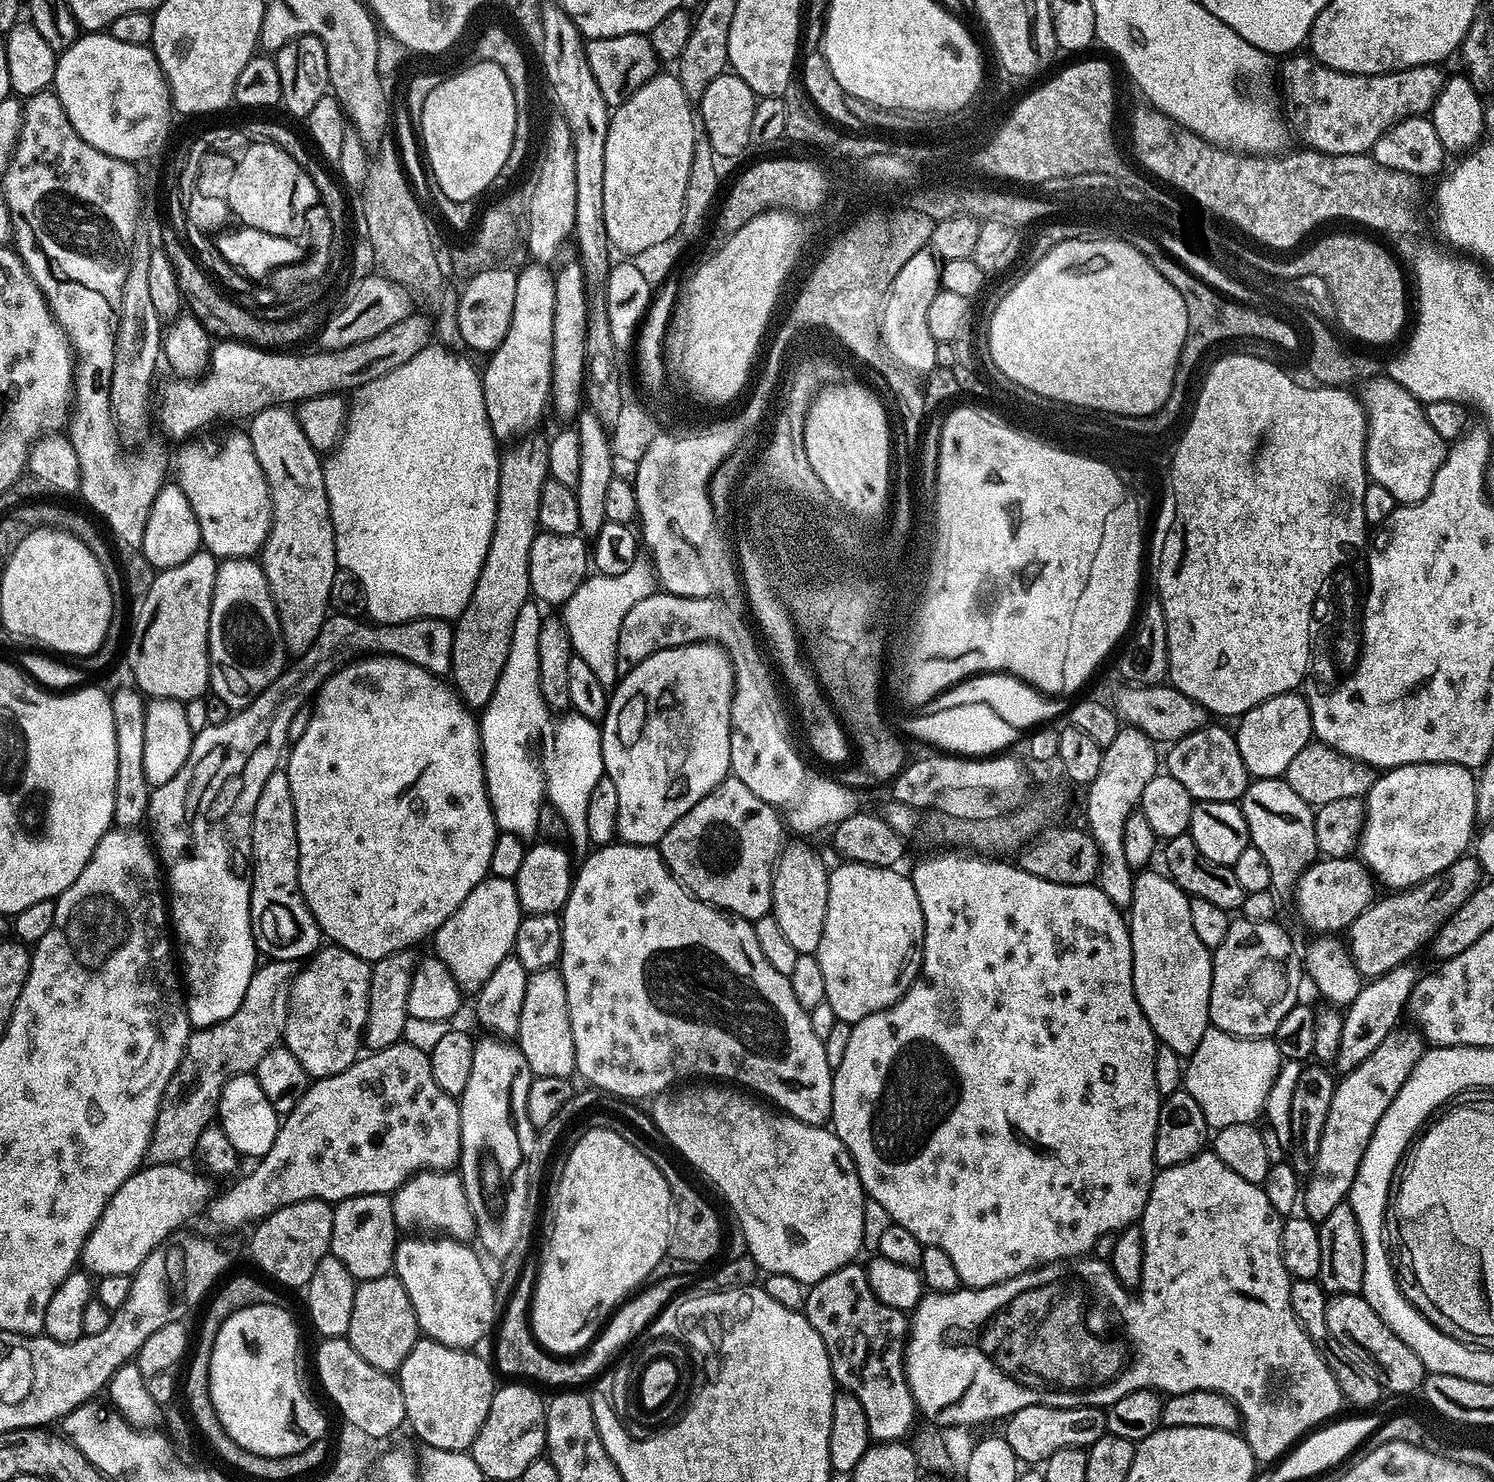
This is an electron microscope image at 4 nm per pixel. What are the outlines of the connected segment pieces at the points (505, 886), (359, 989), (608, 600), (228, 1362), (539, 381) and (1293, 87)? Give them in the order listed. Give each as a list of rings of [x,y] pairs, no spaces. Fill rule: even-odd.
[[[489,874],[482,882],[478,882],[478,886],[474,886],[474,890],[470,890],[470,894],[466,894],[466,902],[462,902],[462,906],[458,906],[458,910],[454,910],[454,914],[450,914],[446,922],[442,922],[442,926],[434,933],[434,941],[436,940],[434,955],[448,967],[461,993],[479,993],[490,978],[490,974],[494,974],[500,963],[513,955],[521,919],[522,909],[518,902],[515,883],[511,879]]]
[[[335,946],[321,947],[307,964],[308,968],[301,967],[297,971],[290,985],[289,1031],[282,1040],[309,1077],[336,1076],[353,1064],[362,1052],[372,964],[350,950]]]
[[[638,558],[626,574],[617,576],[601,576],[599,574],[589,575],[574,590],[574,594],[562,606],[562,621],[568,630],[571,640],[572,651],[581,656],[598,674],[598,682],[609,690],[616,687],[618,683],[618,653],[621,646],[620,631],[623,619],[629,614],[632,607],[654,592],[654,572],[649,561]]]
[[[240,1306],[235,1309],[234,1314],[228,1314],[221,1322],[220,1332],[216,1335],[216,1341],[212,1344],[211,1355],[211,1390],[214,1410],[219,1413],[221,1424],[228,1429],[229,1435],[235,1437],[237,1443],[244,1445],[248,1451],[262,1456],[292,1455],[295,1452],[306,1450],[308,1444],[315,1442],[317,1438],[323,1437],[324,1416],[316,1412],[316,1406],[308,1397],[304,1384],[300,1381],[300,1372],[296,1369],[296,1359],[300,1356],[300,1332],[292,1325],[292,1316],[284,1308],[260,1308],[261,1306]]]
[[[528,262],[517,271],[510,330],[506,330],[506,338],[502,338],[496,351],[487,357],[488,365],[482,368],[486,414],[492,435],[500,442],[535,429],[532,427],[539,422],[544,407],[547,409],[550,404],[556,278],[553,269],[548,268],[551,267],[540,262]]]
[[[1301,54],[1293,55],[1284,64],[1284,80],[1282,76],[1282,92],[1288,95],[1289,102],[1298,109],[1298,114],[1296,120],[1301,124],[1300,128],[1304,134],[1302,135],[1303,141],[1309,146],[1311,144],[1320,144],[1320,151],[1324,151],[1325,148],[1332,148],[1330,155],[1338,154],[1360,154],[1360,153],[1371,153],[1372,148],[1378,142],[1378,138],[1382,138],[1384,132],[1389,132],[1390,129],[1396,125],[1399,120],[1406,120],[1409,116],[1423,116],[1425,114],[1431,113],[1433,104],[1436,103],[1438,94],[1440,93],[1442,87],[1442,75],[1440,76],[1440,68],[1434,64],[1423,64],[1422,66],[1414,66],[1413,68],[1402,68],[1398,72],[1384,72],[1380,76],[1356,76],[1352,72],[1339,72],[1333,68],[1325,68],[1323,66],[1315,66],[1316,68],[1311,68],[1308,65],[1309,57],[1307,55],[1300,56]]]

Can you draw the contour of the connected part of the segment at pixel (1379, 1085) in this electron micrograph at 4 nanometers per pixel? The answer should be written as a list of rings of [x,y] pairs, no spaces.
[[[1397,1026],[1386,1034],[1378,1048],[1352,1072],[1343,1073],[1337,1083],[1330,1110],[1326,1114],[1326,1126],[1322,1130],[1320,1145],[1314,1157],[1316,1165],[1312,1168],[1312,1177],[1302,1192],[1302,1212],[1313,1221],[1316,1212],[1331,1214],[1335,1208],[1345,1203],[1348,1191],[1354,1186],[1354,1178],[1362,1166],[1362,1158],[1366,1154],[1366,1146],[1390,1102],[1402,1090],[1406,1078],[1418,1066],[1426,1051],[1425,1041],[1419,1031],[1407,1032],[1403,1026]]]

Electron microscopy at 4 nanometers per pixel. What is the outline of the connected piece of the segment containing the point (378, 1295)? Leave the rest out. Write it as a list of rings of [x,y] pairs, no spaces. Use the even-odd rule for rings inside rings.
[[[395,1274],[362,1280],[355,1285],[353,1310],[346,1335],[354,1351],[380,1372],[399,1373],[404,1359],[418,1339],[415,1310],[404,1284]]]

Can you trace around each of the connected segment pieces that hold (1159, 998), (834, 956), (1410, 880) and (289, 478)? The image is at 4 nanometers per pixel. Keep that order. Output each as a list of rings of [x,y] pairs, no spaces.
[[[1143,871],[1132,885],[1132,902],[1130,905],[1130,912],[1132,912],[1132,920],[1130,916],[1130,931],[1132,933],[1132,985],[1134,986],[1134,994],[1138,998],[1138,1006],[1142,1010],[1142,1014],[1146,1014],[1147,1021],[1150,1022],[1157,1041],[1161,1045],[1166,1044],[1174,1053],[1183,1056],[1183,1058],[1188,1058],[1197,1049],[1204,1033],[1210,1026],[1208,1003],[1210,1002],[1210,986],[1212,985],[1212,952],[1201,942],[1198,934],[1194,934],[1194,926],[1190,922],[1190,906],[1188,905],[1190,897],[1188,893],[1181,890],[1163,871],[1160,871],[1161,873],[1152,871]]]
[[[840,862],[828,874],[828,905],[820,945],[815,958],[826,982],[826,1008],[848,1026],[898,1003],[911,984],[917,983],[924,964],[924,915],[911,879],[895,867],[874,868],[871,864]]]
[[[1404,764],[1377,775],[1372,781],[1372,788],[1366,793],[1366,819],[1358,844],[1363,863],[1379,879],[1381,876],[1392,890],[1415,888],[1447,872],[1450,865],[1465,855],[1473,843],[1472,827],[1478,824],[1477,783],[1473,769],[1463,768],[1460,764]]]
[[[291,407],[263,408],[249,424],[246,431],[254,458],[262,466],[272,496],[272,528],[262,549],[264,577],[280,619],[284,647],[289,653],[299,654],[314,642],[329,615],[328,599],[338,573],[324,466]]]

